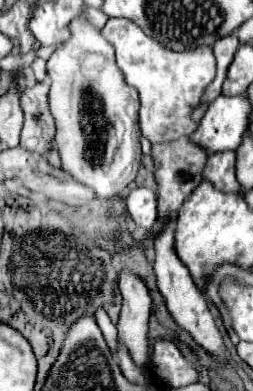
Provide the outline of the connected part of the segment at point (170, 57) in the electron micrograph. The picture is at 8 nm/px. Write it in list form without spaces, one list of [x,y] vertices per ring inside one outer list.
[[[124,17],[108,19],[102,31],[116,49],[116,63],[124,73],[124,81],[140,95],[142,135],[150,143],[190,137],[198,127],[198,121],[192,119],[192,113],[202,103],[206,87],[216,77],[216,57],[212,55],[212,49],[198,47],[194,51],[170,51],[158,41],[150,39],[136,23]]]

